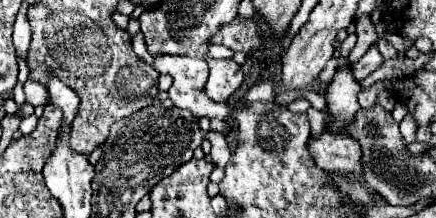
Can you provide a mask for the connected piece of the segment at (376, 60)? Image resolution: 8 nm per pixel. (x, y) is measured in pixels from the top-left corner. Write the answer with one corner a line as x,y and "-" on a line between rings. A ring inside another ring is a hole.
375,45
369,47
369,51
353,65
353,73
357,73
357,79
365,79
369,73
373,73
377,67
381,67
383,63
383,55
379,53
379,49

